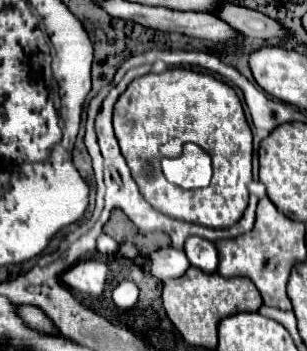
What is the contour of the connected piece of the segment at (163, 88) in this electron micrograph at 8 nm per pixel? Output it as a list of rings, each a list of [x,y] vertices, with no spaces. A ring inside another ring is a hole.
[[[184,67],[165,69],[163,73],[157,73],[157,75],[147,73],[135,81],[131,81],[129,87],[125,89],[125,93],[121,93],[121,97],[117,99],[115,113],[113,113],[113,129],[115,129],[115,137],[119,141],[121,153],[131,169],[131,175],[141,191],[141,195],[159,213],[169,215],[173,219],[213,227],[213,229],[225,229],[231,223],[235,223],[237,219],[241,219],[241,215],[248,205],[248,184],[253,177],[253,173],[251,173],[253,135],[251,135],[251,129],[245,119],[241,101],[227,83],[215,79],[209,73]],[[187,143],[199,145],[213,159],[213,179],[211,179],[211,185],[205,189],[185,191],[177,185],[169,185],[169,181],[163,175],[161,161],[179,157]]]

